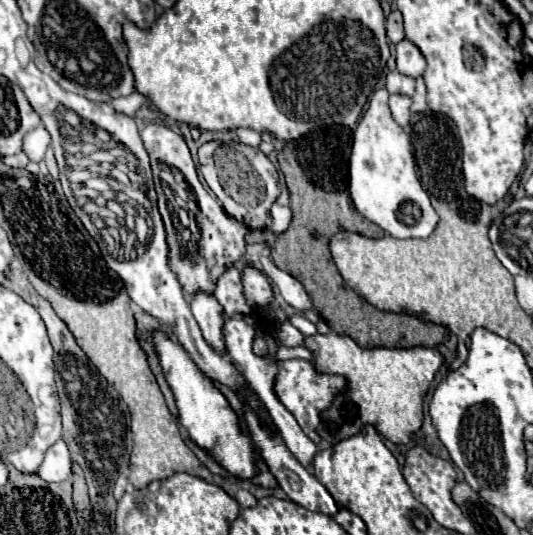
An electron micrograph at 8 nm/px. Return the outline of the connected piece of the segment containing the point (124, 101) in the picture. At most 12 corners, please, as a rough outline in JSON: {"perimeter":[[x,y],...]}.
{"perimeter":[[142,93],[120,97],[112,101],[118,113],[134,117],[146,103]]}

